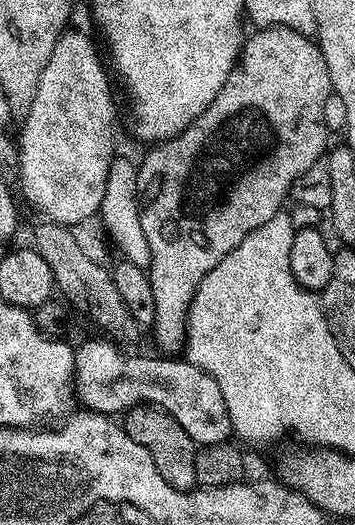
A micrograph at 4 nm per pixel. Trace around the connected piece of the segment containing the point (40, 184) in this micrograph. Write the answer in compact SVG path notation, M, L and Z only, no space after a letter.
M67 30L51 50L51 62L39 78L39 90L35 90L35 102L23 118L25 129L19 136L19 170L21 178L20 199L30 204L44 219L54 224L74 226L98 215L103 202L103 190L107 190L107 170L115 159L113 152L113 123L117 112L113 109L113 96L109 93L109 76L101 65L101 56L93 40L85 32Z

